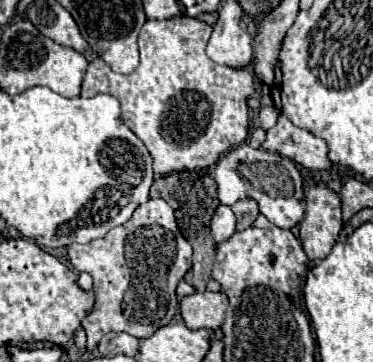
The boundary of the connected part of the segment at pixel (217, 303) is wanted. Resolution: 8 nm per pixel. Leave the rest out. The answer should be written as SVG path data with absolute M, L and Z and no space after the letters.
M192 293L180 301L180 315L188 329L218 329L224 321L228 297L224 293Z

